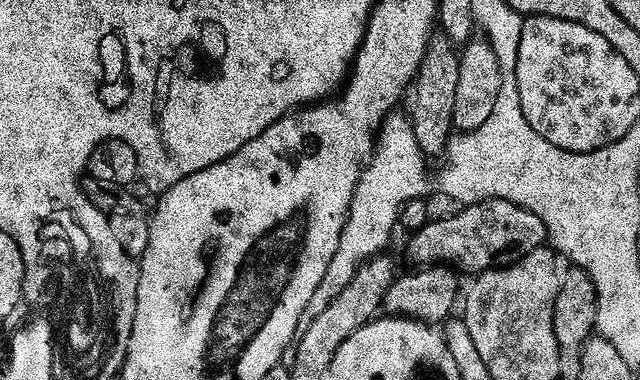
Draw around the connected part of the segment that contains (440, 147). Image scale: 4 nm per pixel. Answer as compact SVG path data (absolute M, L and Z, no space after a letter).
M443 35L433 36L428 44L428 54L420 68L420 74L414 82L416 98L412 101L410 120L412 130L422 147L425 158L443 158L448 151L448 143L454 136L454 102L458 95L458 71L460 70L460 53L452 40Z

